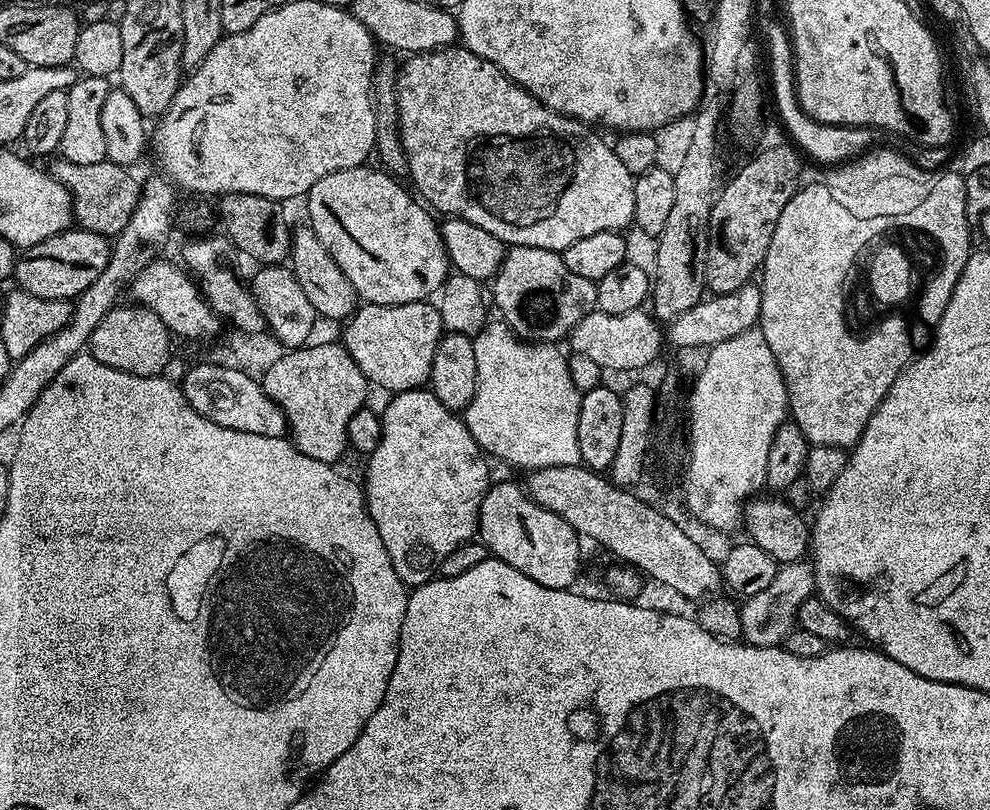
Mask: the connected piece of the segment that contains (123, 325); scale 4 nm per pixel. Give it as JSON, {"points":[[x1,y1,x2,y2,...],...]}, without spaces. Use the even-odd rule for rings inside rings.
{"points":[[135,302,124,303,117,303,115,308,108,311,106,318,98,322,94,334,88,340,90,354,98,358,98,362,126,374,159,376,165,371,164,367,172,356,174,337,162,322,162,318,154,314,154,310]]}

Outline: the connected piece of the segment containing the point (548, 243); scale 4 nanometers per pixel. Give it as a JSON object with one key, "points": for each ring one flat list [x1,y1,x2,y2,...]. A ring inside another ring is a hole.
{"points":[[463,46,439,48,433,52,409,55,405,60,408,61,402,64,402,71,396,82,396,93,400,99,400,137,408,163,407,175,412,176,413,182,416,183,415,191,437,213,445,212,443,214,445,217,474,222,474,226,482,226,482,230,494,234,494,238,504,241,508,246,521,244,559,253,563,253,566,246,574,246,578,238,590,238,590,234,599,232,620,232,633,223,634,177,630,174,630,170,626,170,626,166,622,166,622,162,618,162,618,154,613,145,609,141,607,144,599,136,601,135,599,131,593,130,583,120,575,120,573,116,552,112,524,88,519,88,501,68,494,66,494,62,486,62,469,48]]}

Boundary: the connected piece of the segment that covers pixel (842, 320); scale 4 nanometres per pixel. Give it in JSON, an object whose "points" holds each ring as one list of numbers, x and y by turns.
{"points":[[944,170,944,180,936,184,936,192,932,192,932,200,919,208,912,219,912,226,906,226,906,222,895,224,892,222,870,222,867,224,861,220,852,220,848,212,844,212,843,206,834,202,830,190,818,182,805,183,796,189,794,198,786,202,786,210,782,210,782,218,774,226,774,238,770,238,770,246,766,250,766,258,762,265,762,277,759,281,762,294,762,310,760,311,760,323,758,325,761,334,766,338,770,351,778,362,778,370,782,370,784,385,788,391,788,411,791,423,802,430,802,434,808,440,809,445,834,446,850,450,862,438,862,430,866,430,866,422,874,414,874,410,886,398,886,390,894,386,894,378,914,358,912,352,912,339,920,336,924,331,929,331,930,326,935,326,942,318,942,310,946,310,946,302,950,302,950,294,954,294,954,286,966,266,968,257,974,251,972,245,972,232,968,229,968,203,966,202,966,186,964,176,956,170]]}

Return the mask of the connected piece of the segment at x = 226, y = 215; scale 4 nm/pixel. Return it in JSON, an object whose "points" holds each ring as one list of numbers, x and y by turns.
{"points":[[231,192,229,196,219,197,218,204,220,204,220,216,218,212,218,220,224,223,223,231,226,233,229,240,236,245,241,253,244,252,252,260,257,260,255,263,260,266,267,266,270,264,283,265,285,261,291,257,292,254,292,233,293,229,288,228,288,220,284,217,281,201,271,200,265,196,258,194,238,194]]}

